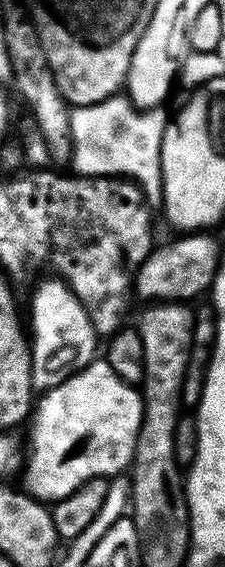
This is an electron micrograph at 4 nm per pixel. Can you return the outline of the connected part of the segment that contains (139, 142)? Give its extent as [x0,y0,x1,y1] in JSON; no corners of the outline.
[69,95,167,209]

